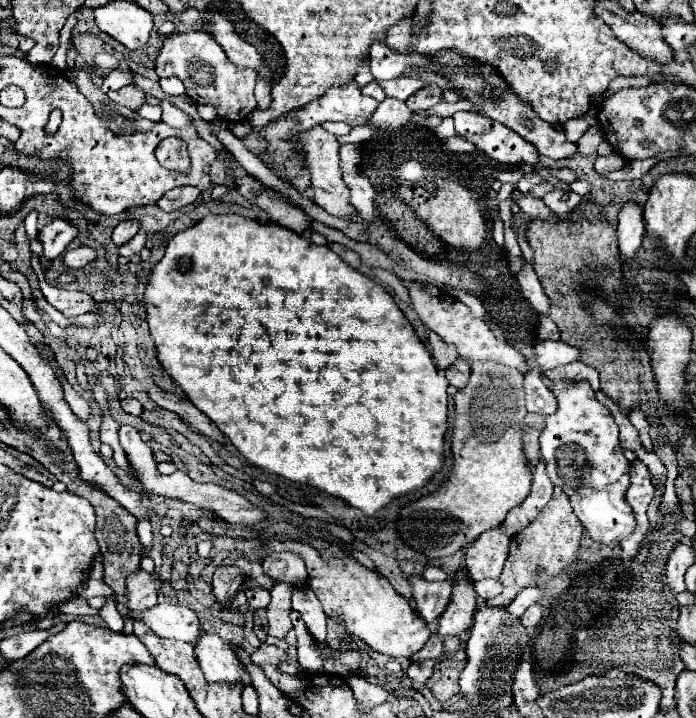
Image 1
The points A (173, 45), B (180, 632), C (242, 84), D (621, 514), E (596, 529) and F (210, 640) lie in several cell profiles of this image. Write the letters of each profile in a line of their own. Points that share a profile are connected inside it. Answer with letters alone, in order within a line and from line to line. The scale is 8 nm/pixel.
A C
B
D E
F

